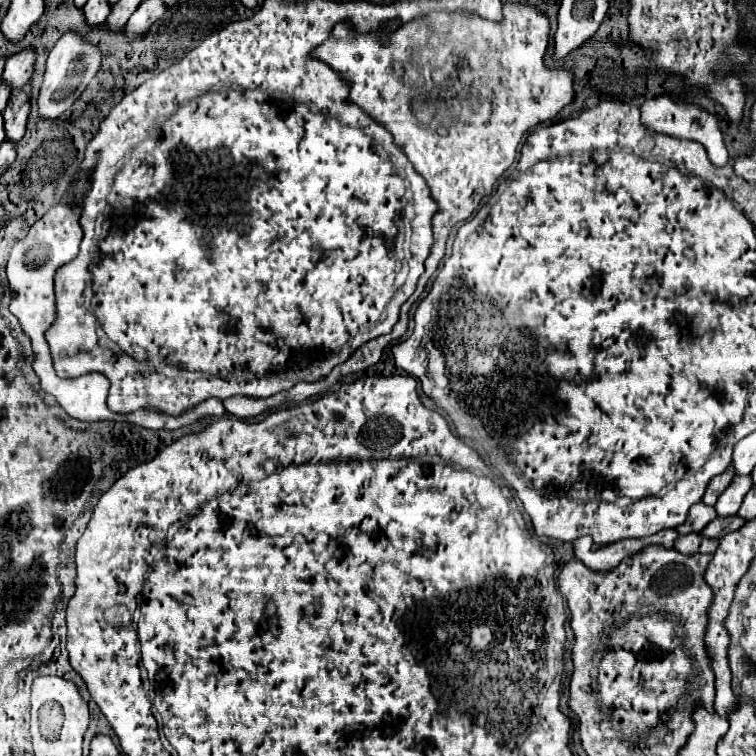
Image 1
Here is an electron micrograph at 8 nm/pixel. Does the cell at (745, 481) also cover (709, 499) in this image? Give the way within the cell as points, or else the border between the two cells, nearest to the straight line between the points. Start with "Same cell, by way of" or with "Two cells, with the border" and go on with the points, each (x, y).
Two cells, with the border (714, 507), (714, 505), (717, 503), (717, 500), (719, 499), (719, 496), (729, 487), (729, 484), (731, 484), (733, 478), (736, 476)

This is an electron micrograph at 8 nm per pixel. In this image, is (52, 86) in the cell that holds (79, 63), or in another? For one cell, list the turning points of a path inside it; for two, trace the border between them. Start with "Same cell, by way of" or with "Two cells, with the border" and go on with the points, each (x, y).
Same cell, by way of (63, 83)

